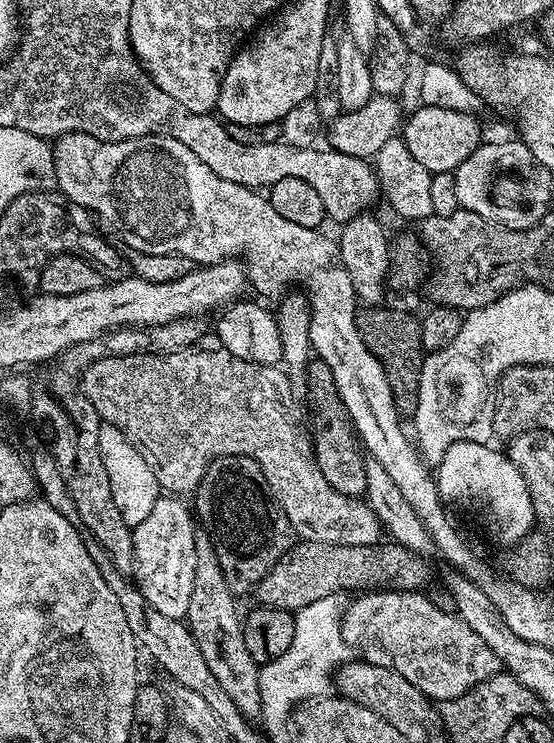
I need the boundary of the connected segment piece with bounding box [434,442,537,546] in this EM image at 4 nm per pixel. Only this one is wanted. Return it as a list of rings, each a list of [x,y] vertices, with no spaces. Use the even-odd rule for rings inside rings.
[[[454,442],[444,451],[444,456],[440,459],[439,464],[435,465],[436,485],[440,491],[440,499],[445,502],[461,500],[462,503],[468,504],[473,500],[480,507],[481,514],[484,515],[485,526],[502,543],[508,544],[504,546],[516,546],[533,531],[534,525],[537,523],[534,506],[530,502],[530,490],[526,490],[526,478],[522,478],[522,474],[518,474],[514,462],[510,462],[501,449],[499,452],[498,449],[492,447],[478,442]]]

